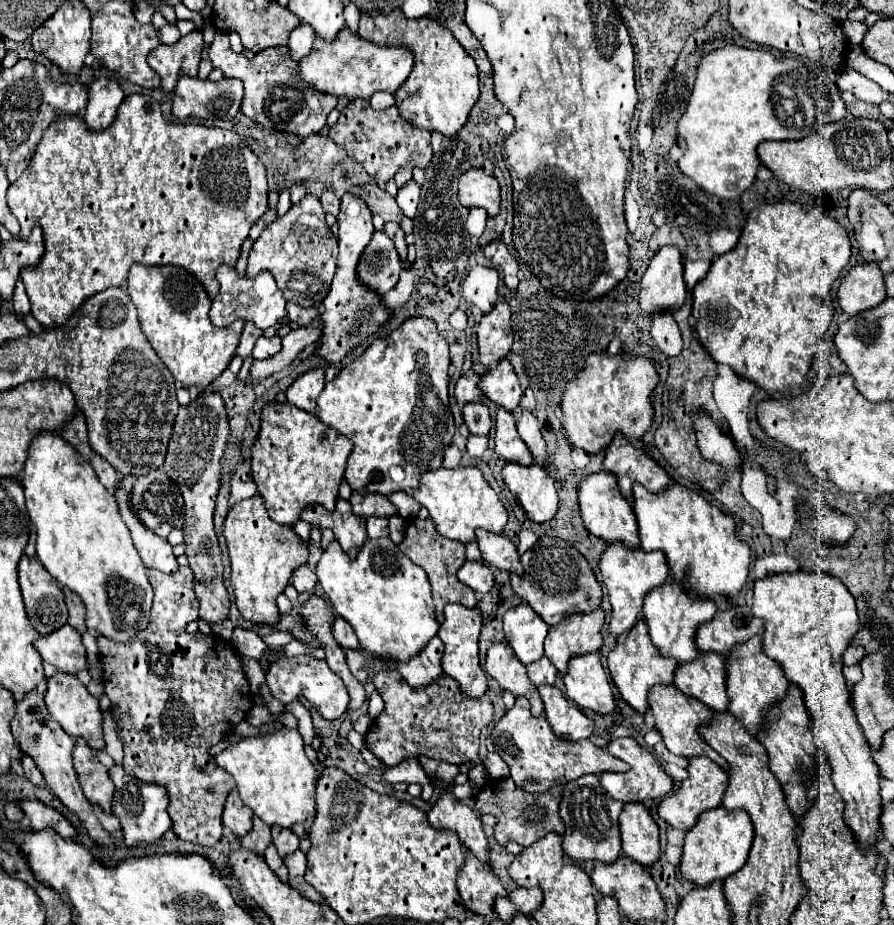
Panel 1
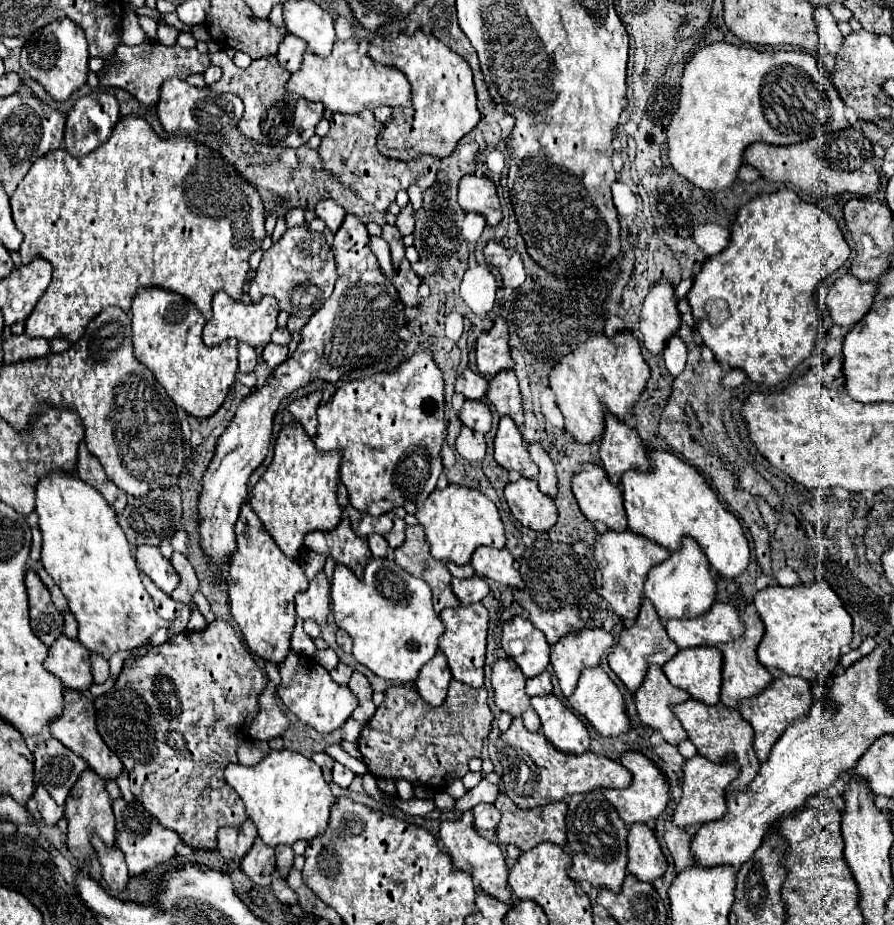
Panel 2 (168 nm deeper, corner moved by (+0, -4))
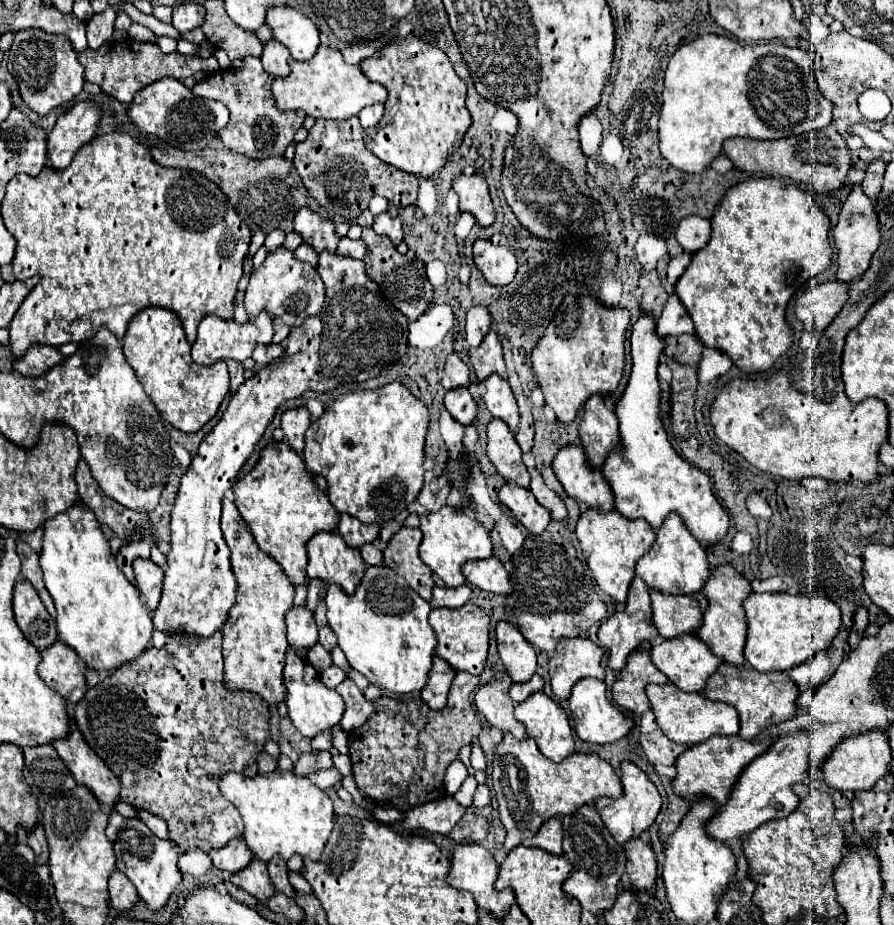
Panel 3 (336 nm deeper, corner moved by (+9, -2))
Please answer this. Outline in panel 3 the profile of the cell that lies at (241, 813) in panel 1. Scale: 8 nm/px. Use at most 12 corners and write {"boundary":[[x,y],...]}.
{"boundary":[[242,837],[212,849],[214,867],[230,875],[254,859]]}

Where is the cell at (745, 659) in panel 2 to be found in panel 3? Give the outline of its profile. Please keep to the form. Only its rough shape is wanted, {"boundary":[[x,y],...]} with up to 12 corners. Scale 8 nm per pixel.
{"boundary":[[728,563],[710,571],[698,637],[742,665],[750,581]]}

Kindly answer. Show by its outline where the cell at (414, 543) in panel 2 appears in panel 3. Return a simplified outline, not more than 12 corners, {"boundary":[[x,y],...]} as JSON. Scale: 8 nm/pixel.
{"boundary":[[402,527],[384,549],[384,565],[426,601],[432,571],[418,557],[422,531]]}

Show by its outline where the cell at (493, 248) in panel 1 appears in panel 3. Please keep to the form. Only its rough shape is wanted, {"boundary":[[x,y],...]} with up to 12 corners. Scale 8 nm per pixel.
{"boundary":[[488,239],[474,243],[474,263],[490,285],[516,275],[516,257]]}

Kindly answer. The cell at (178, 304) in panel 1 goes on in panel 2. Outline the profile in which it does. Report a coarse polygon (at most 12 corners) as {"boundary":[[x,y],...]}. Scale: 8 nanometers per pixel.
{"boundary":[[163,287],[131,303],[135,357],[195,417],[221,407],[237,341],[207,347],[195,303]]}

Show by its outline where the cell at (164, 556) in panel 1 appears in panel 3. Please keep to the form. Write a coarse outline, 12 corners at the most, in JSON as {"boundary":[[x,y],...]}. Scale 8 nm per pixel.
{"boundary":[[134,559],[136,587],[154,611],[164,571],[152,559]]}

